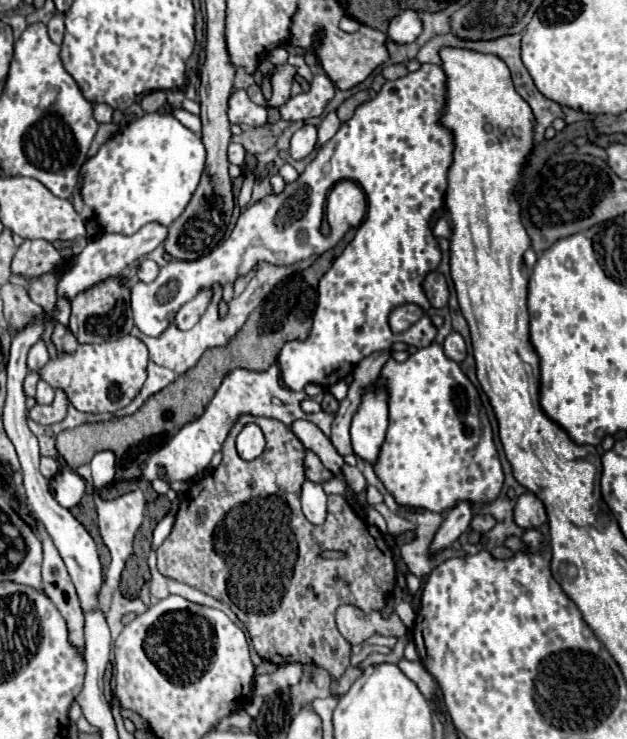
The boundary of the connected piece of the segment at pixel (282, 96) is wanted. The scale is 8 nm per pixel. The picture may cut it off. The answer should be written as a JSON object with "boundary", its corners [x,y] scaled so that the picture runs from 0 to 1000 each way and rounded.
{"boundary":[[[450,87],[450,89],[440,89],[434,97],[431,97],[431,111],[434,111],[434,133],[431,135],[421,135],[421,130],[405,130],[405,116],[396,119],[396,130],[415,141],[415,143],[447,143],[453,141],[459,133],[463,133],[463,119],[466,119],[466,111],[469,111],[469,103],[475,100],[475,92],[466,89],[466,87]]]}

